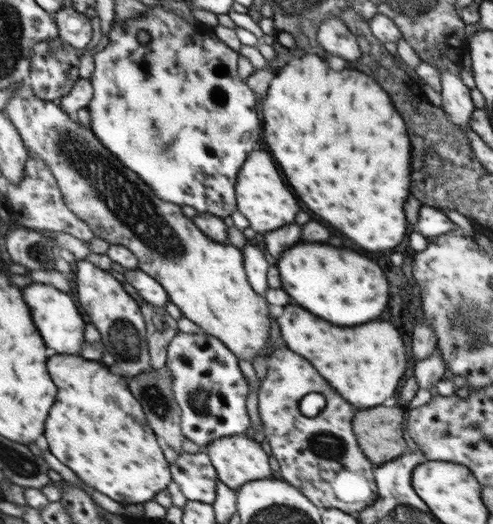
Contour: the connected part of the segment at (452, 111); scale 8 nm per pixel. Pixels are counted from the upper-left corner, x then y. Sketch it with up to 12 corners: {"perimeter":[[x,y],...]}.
{"perimeter":[[440,73],[442,109],[465,134],[476,108],[455,74]]}

